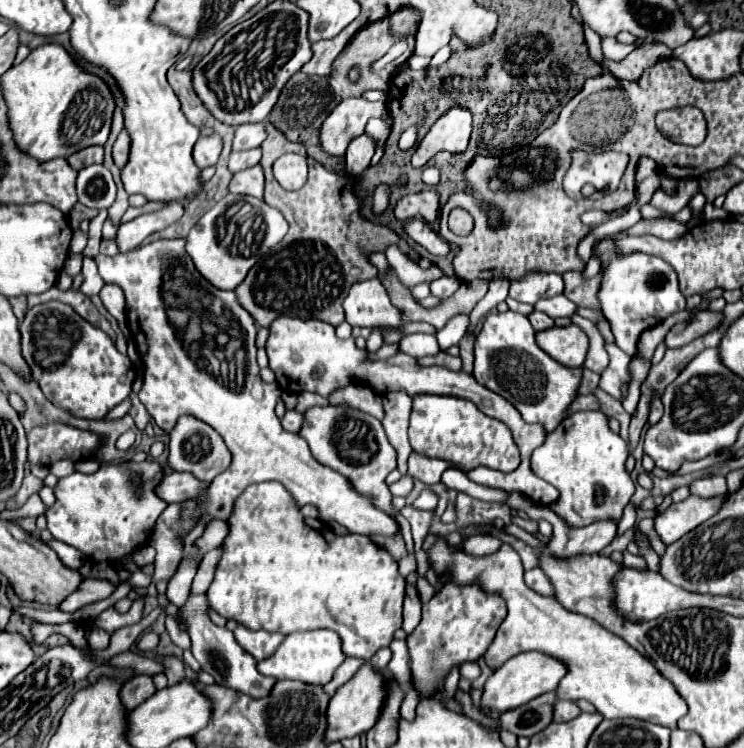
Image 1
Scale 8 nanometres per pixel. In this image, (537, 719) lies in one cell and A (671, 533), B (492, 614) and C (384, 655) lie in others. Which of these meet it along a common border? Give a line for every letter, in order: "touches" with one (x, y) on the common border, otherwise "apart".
A: apart
B: apart
C: apart

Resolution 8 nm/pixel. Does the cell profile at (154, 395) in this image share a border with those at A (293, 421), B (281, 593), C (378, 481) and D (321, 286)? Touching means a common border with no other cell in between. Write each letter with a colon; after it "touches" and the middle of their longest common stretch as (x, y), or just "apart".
A: touches (286, 429)
B: touches (262, 482)
C: touches (343, 476)
D: touches (245, 309)

